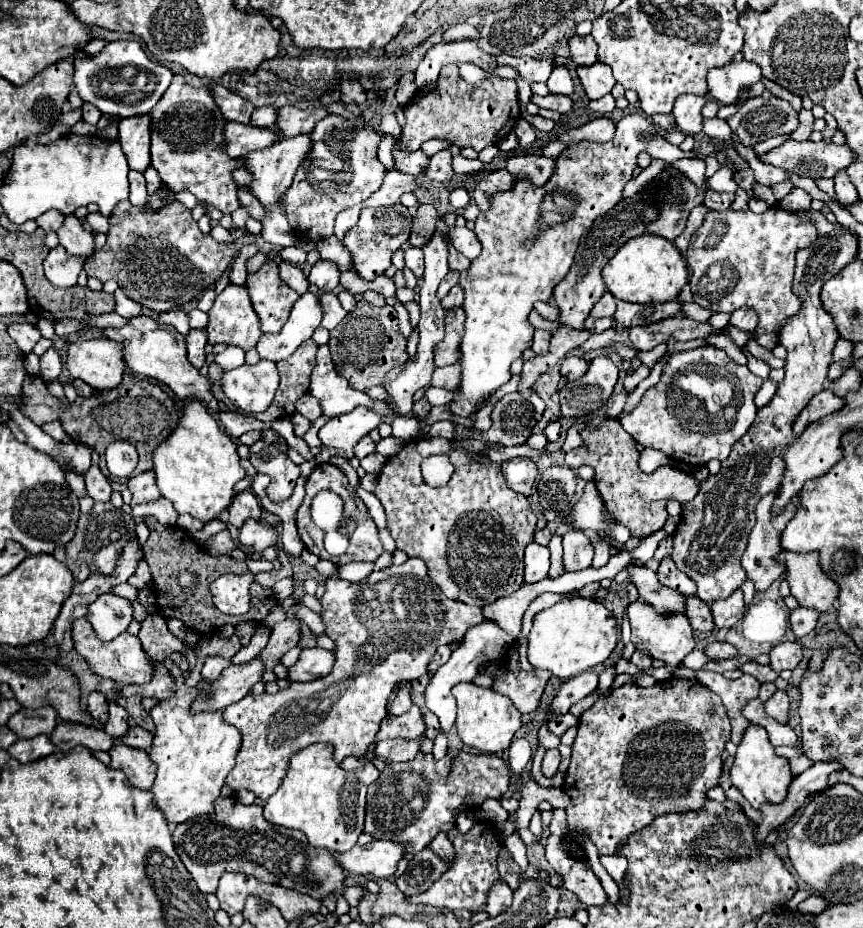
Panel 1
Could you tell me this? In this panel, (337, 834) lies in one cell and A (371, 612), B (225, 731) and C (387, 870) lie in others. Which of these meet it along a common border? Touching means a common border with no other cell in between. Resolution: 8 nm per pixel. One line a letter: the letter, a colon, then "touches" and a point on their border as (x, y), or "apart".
A: touches (299, 751)
B: apart
C: touches (345, 850)

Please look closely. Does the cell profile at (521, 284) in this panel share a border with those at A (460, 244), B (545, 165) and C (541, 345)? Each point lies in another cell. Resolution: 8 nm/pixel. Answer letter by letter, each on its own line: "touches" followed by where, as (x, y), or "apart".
A: touches (480, 244)
B: touches (537, 184)
C: touches (532, 339)

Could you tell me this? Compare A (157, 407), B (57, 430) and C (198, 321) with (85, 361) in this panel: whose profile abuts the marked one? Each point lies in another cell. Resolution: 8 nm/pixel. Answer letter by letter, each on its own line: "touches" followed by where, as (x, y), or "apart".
A: touches (113, 386)
B: apart
C: apart

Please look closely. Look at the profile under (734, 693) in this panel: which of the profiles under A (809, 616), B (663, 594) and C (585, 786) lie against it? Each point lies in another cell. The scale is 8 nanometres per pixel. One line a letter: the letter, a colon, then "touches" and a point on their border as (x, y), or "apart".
A: apart
B: apart
C: touches (722, 704)

